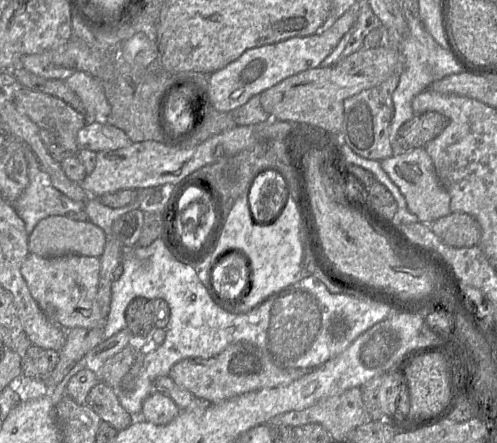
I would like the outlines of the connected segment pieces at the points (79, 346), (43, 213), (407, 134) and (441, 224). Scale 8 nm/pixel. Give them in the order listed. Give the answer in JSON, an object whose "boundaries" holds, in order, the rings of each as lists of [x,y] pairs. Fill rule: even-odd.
{"boundaries":[[[[76,327],[66,330],[66,341],[59,351],[59,362],[45,381],[49,392],[55,389],[79,359],[104,341],[103,333],[104,327]]],[[[28,162],[29,184],[21,196],[11,203],[19,217],[25,223],[28,235],[38,222],[49,216],[66,216],[69,212],[79,212],[85,209],[85,202],[76,202],[57,190],[47,173],[40,170],[35,162]]],[[[436,111],[415,115],[398,131],[392,143],[393,156],[410,152],[413,149],[425,147],[435,139],[449,124],[449,119]]],[[[451,212],[435,220],[430,227],[442,242],[455,248],[476,246],[481,238],[477,220],[463,212]]]]}

